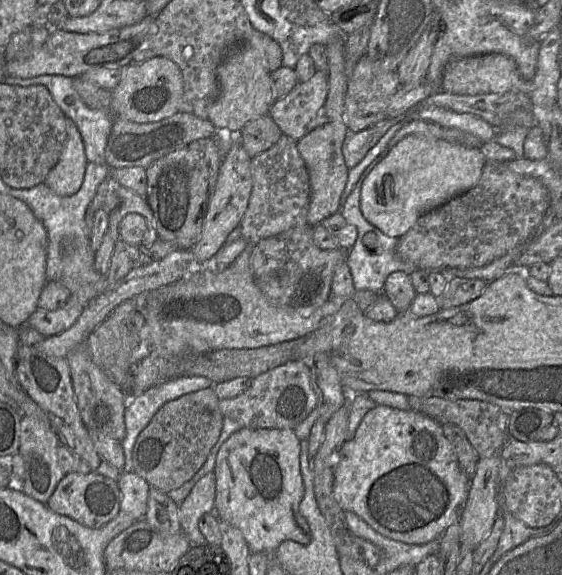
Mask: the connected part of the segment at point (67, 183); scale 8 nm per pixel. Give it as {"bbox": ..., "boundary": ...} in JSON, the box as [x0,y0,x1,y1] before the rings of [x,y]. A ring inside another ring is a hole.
{"bbox":[43,117,88,196],"boundary":[[[68,117],[66,132],[67,138],[60,158],[43,181],[60,196],[73,195],[80,189],[88,162],[80,132]]]}

